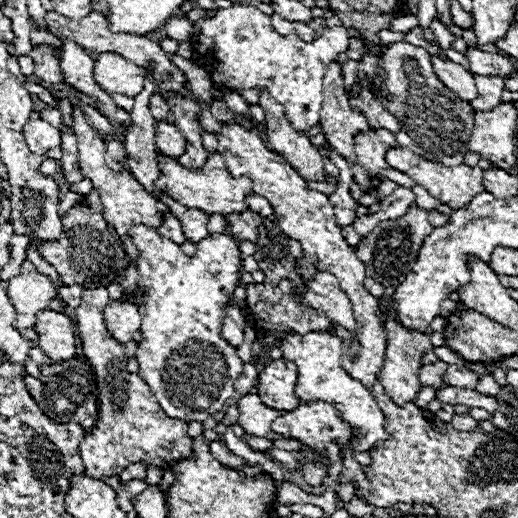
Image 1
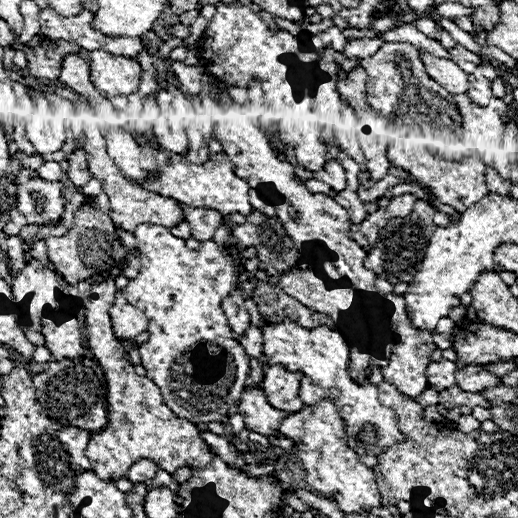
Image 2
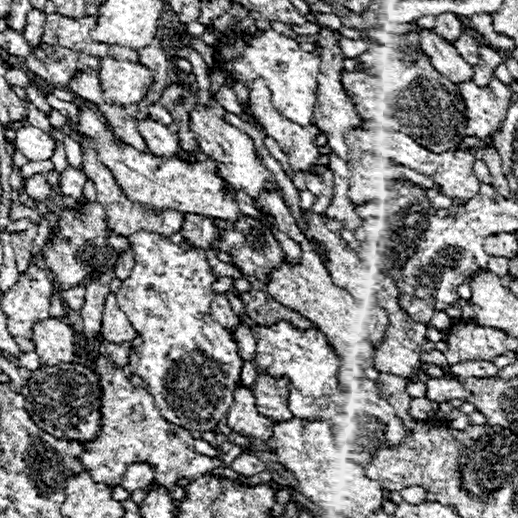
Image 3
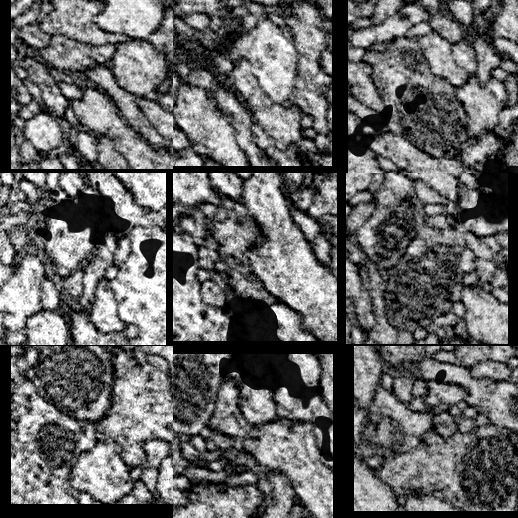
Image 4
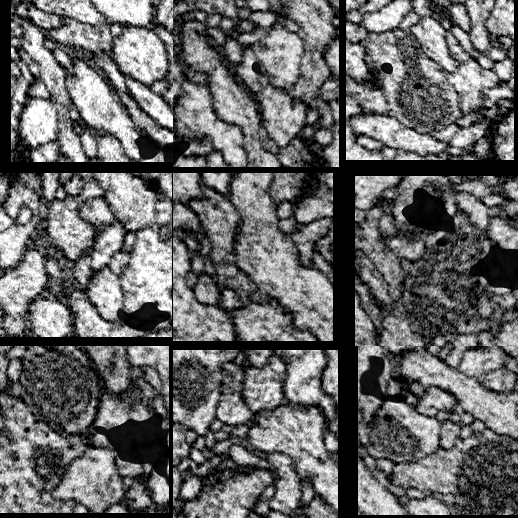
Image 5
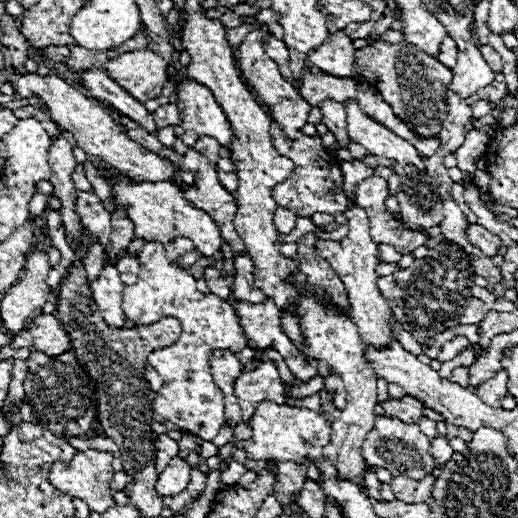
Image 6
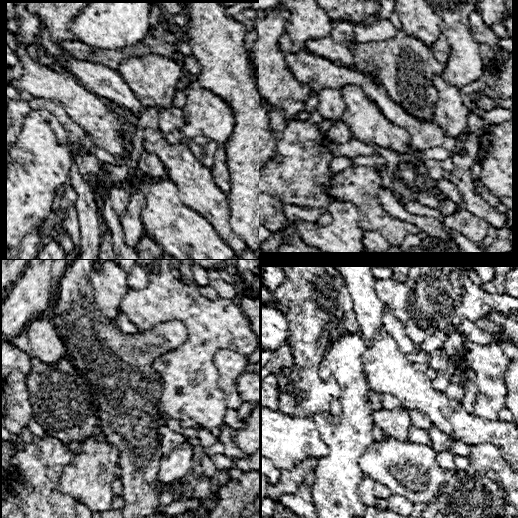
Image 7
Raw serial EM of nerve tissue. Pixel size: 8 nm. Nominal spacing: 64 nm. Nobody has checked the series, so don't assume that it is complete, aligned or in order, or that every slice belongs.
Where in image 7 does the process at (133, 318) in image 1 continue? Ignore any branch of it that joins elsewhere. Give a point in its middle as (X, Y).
(110, 284)

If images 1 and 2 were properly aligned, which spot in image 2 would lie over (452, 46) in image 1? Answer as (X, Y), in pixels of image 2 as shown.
(445, 46)

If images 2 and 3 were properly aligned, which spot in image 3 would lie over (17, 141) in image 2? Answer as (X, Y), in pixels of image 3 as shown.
(9, 149)

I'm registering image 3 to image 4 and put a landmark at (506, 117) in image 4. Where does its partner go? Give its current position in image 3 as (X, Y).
(505, 109)

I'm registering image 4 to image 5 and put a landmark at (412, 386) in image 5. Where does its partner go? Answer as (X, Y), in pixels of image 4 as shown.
(409, 384)

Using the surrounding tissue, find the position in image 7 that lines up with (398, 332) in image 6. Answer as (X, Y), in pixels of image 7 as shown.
(397, 336)

